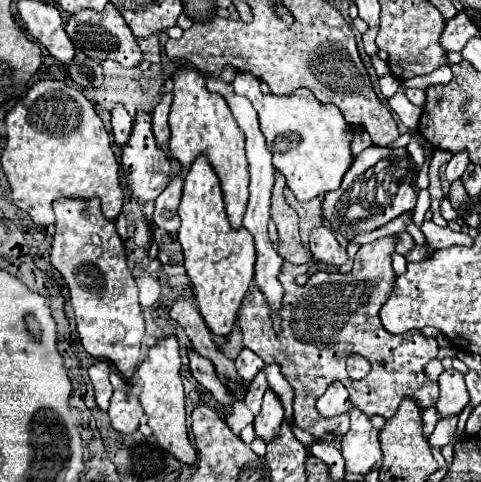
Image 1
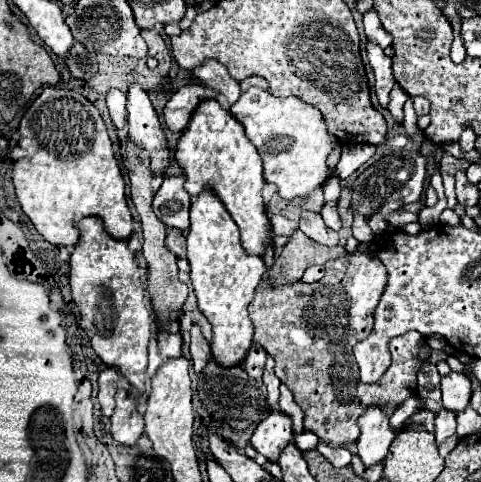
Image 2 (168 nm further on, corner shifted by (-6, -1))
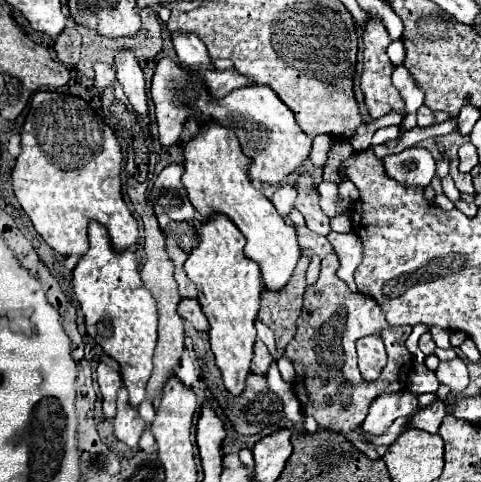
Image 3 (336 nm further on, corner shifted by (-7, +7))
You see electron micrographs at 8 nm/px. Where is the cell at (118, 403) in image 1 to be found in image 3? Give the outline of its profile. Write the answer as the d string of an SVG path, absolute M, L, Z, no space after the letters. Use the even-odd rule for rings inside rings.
M121 388L117 394L117 414L113 418L113 424L115 424L115 436L129 448L137 448L139 438L145 430L145 422L139 418L137 408L129 406L125 388Z

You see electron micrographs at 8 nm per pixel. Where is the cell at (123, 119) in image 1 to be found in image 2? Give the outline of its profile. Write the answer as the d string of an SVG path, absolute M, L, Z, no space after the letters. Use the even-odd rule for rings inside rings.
M116 88L110 90L106 94L106 106L110 110L110 116L116 128L126 128L126 94L122 94Z

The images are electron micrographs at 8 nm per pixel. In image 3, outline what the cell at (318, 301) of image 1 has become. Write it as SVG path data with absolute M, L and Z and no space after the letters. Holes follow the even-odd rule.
M331 252L321 264L317 284L305 292L303 312L297 320L297 334L287 346L285 356L293 362L297 372L293 390L301 402L303 414L313 416L321 428L343 432L355 430L363 424L369 404L377 396L393 394L407 386L413 358L405 346L405 340L411 332L389 332L395 328L389 326L383 310L371 298L363 296L363 292L353 294L347 290L345 282L335 274L337 266L339 260L335 252ZM369 334L381 336L387 348L387 366L381 370L381 376L371 382L361 376L355 350L355 342Z

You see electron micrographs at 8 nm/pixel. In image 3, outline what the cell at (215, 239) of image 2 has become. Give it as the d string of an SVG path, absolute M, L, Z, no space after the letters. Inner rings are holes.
M213 216L199 228L199 246L191 250L185 272L199 290L199 304L209 320L209 344L215 354L215 362L223 374L225 388L239 396L245 390L245 378L251 374L251 358L255 344L255 318L259 310L259 298L263 290L263 280L259 276L259 266L247 260L243 254L245 236L229 224L223 216Z

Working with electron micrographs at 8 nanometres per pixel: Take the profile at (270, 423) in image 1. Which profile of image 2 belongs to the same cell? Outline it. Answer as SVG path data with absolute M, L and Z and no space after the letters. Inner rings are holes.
M270 410L270 414L256 426L250 444L268 460L276 462L282 448L294 440L290 416L280 410Z

